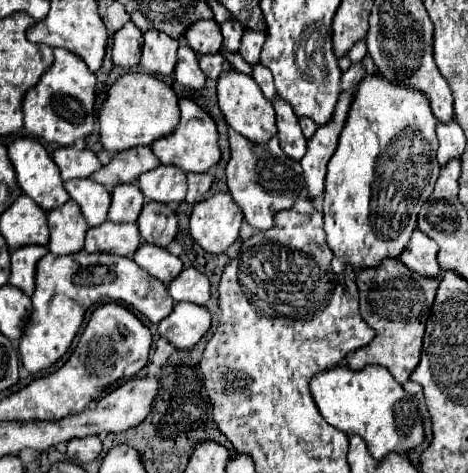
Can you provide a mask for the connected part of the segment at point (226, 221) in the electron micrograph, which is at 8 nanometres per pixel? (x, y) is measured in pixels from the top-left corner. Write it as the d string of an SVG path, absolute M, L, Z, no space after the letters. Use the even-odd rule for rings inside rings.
M229 193L195 203L189 233L207 253L225 253L239 237L243 213Z

